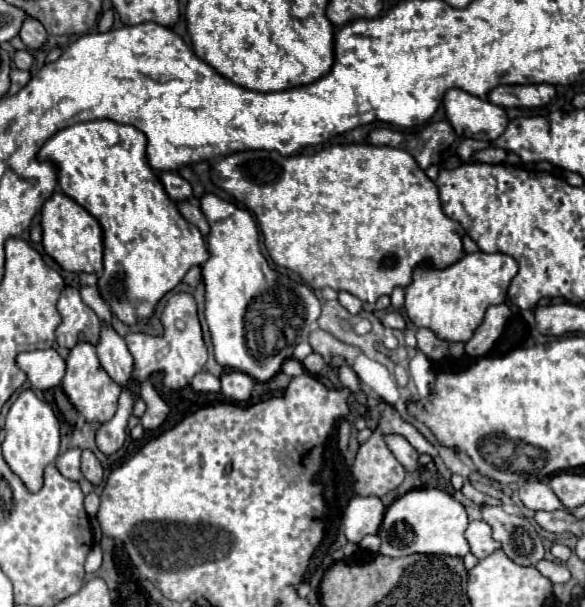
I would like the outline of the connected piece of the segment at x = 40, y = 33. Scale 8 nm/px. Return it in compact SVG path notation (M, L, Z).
M32 17L24 19L24 25L20 27L18 35L24 41L24 45L30 47L30 49L38 49L46 41L46 37L48 37L46 31L44 31L44 27L42 27L42 23L36 21L36 19L32 19Z

